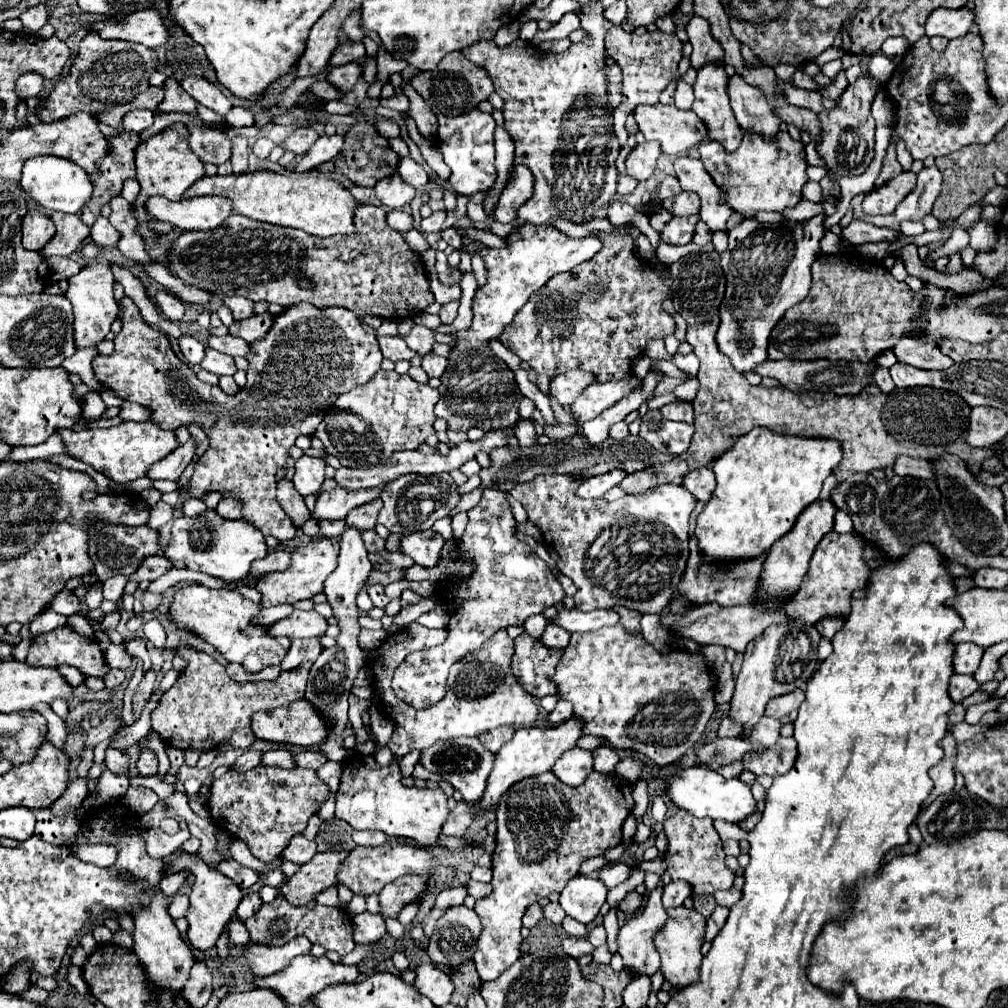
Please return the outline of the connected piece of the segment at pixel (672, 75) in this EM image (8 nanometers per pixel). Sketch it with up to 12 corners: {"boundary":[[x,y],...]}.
{"boundary":[[606,33],[606,53],[622,69],[624,121],[654,105],[678,81],[682,41],[676,33]]}

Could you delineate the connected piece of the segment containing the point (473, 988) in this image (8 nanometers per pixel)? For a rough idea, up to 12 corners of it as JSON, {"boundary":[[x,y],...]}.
{"boundary":[[474,961],[450,975],[454,993],[450,1003],[466,1007],[468,997],[482,989]]}

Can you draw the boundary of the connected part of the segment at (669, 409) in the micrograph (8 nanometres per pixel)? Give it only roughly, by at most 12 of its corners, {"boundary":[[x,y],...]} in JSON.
{"boundary":[[686,401],[668,403],[662,415],[670,421],[694,423],[694,409]]}

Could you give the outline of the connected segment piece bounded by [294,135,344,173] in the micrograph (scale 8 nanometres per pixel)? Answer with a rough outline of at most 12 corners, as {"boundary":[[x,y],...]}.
{"boundary":[[324,135],[294,171],[304,173],[342,151],[342,135]]}

